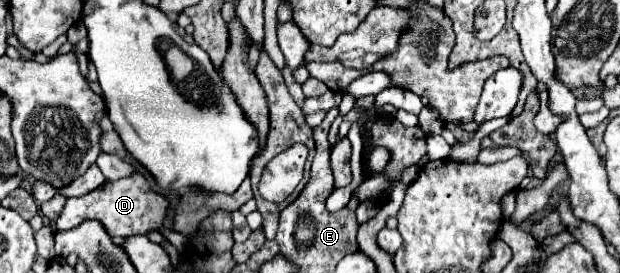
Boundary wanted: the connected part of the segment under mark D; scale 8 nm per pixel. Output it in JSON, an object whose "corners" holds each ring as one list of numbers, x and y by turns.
{"corners":[[139,172,115,180,105,182,97,190,81,196,81,198,69,198,63,206,63,212,59,216,57,230,69,230,79,226,85,220,97,220,105,226,105,230,111,234,111,238,127,238,131,234,147,234,151,230,157,230,163,224,163,218,167,214,169,202,165,196,155,194,145,182]]}

